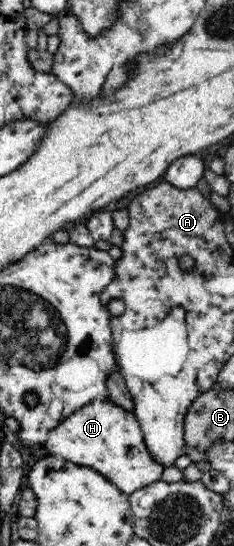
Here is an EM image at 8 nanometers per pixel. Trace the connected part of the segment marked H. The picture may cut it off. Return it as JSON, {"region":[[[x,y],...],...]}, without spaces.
{"region":[[[94,400],[70,414],[69,418],[49,431],[45,448],[50,456],[61,457],[99,472],[127,496],[161,480],[164,471],[163,465],[149,455],[141,425],[134,413],[115,405],[111,400]]]}

